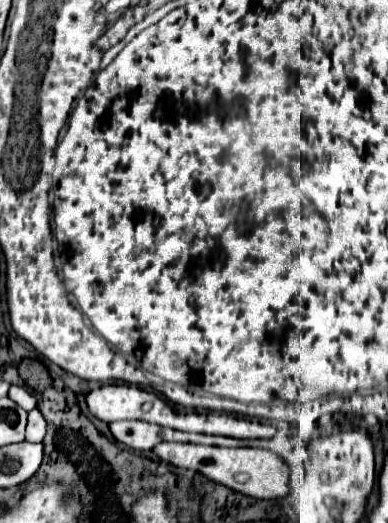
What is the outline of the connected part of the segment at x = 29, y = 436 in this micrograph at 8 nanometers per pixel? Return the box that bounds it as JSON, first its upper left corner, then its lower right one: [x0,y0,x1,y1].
[26,410,46,442]

